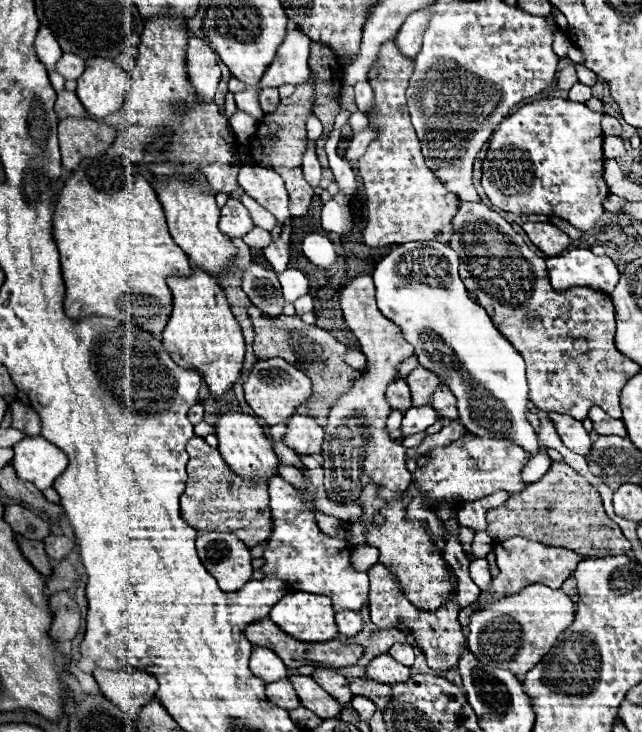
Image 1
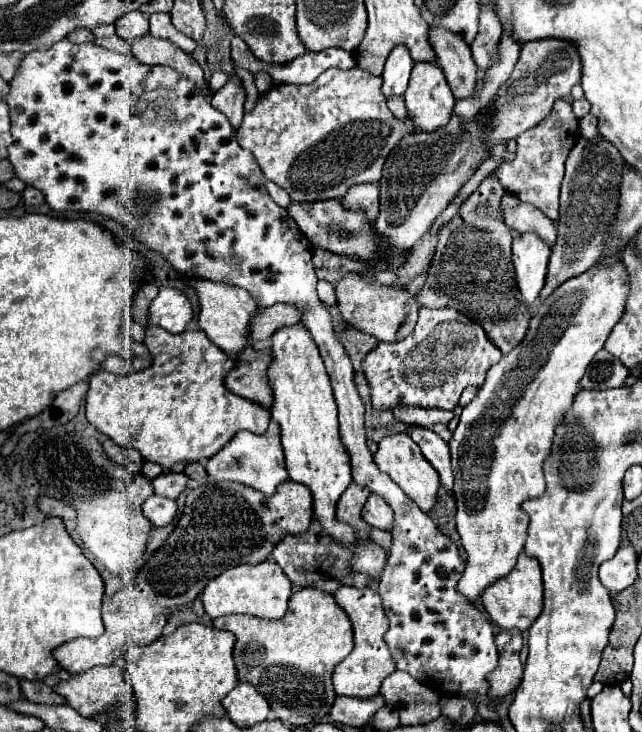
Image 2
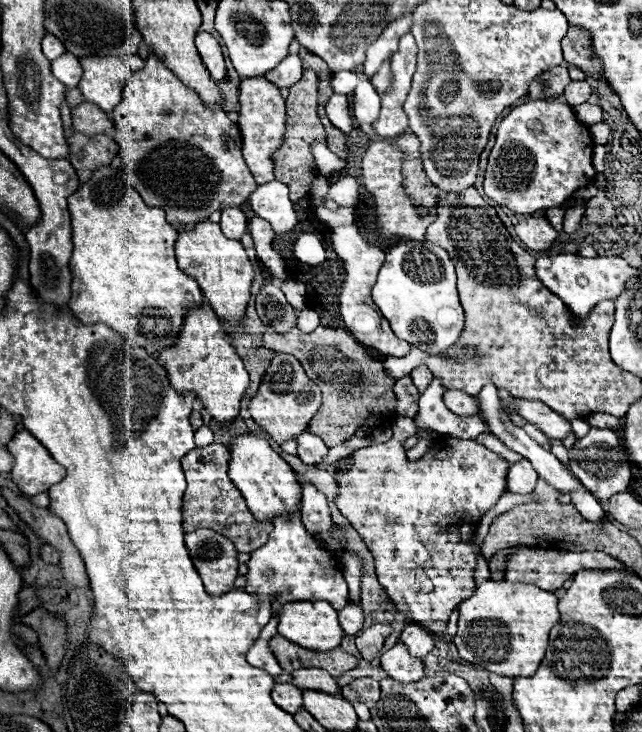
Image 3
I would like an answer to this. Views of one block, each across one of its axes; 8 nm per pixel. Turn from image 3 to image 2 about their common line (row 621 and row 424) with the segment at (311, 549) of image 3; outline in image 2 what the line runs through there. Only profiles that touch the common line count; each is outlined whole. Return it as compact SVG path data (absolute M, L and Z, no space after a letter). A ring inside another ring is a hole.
M270 422L268 430L264 434L254 434L248 430L238 432L238 436L234 436L234 440L230 440L230 444L226 444L226 448L222 448L222 452L218 452L218 456L212 456L208 460L206 470L214 478L246 484L266 496L272 496L276 492L278 484L288 480L278 424Z

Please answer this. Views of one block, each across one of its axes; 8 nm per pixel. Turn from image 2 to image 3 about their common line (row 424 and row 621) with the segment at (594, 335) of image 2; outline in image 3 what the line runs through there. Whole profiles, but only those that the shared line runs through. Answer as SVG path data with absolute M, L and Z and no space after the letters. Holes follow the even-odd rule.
M482 582L472 598L460 602L458 632L452 642L462 660L482 666L488 672L508 678L534 676L544 660L550 628L560 620L556 604L558 598L554 592L540 590L534 584Z

